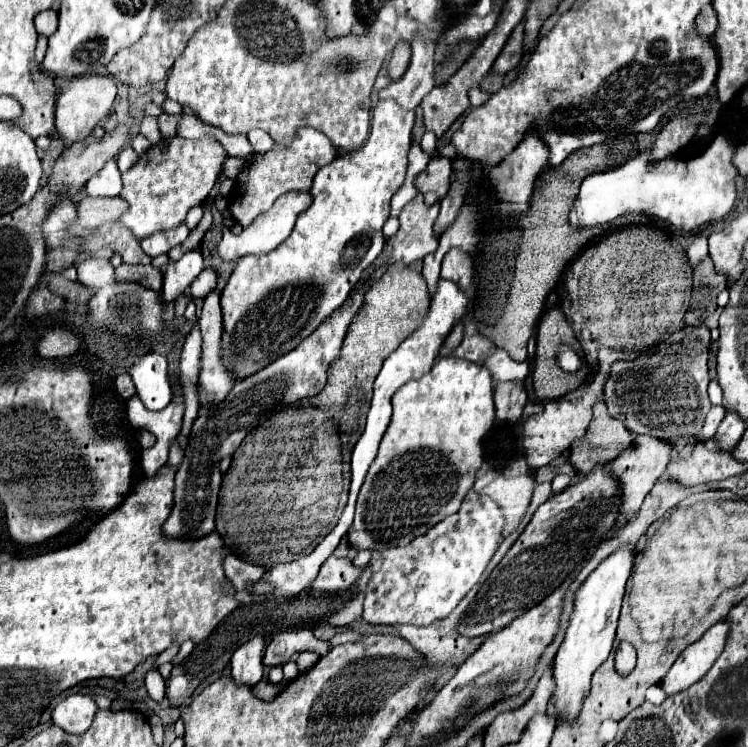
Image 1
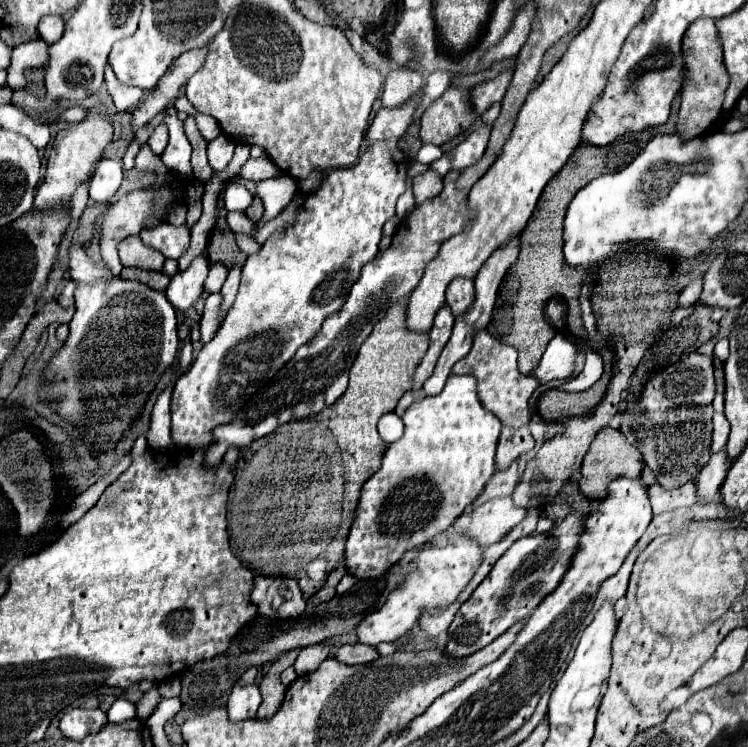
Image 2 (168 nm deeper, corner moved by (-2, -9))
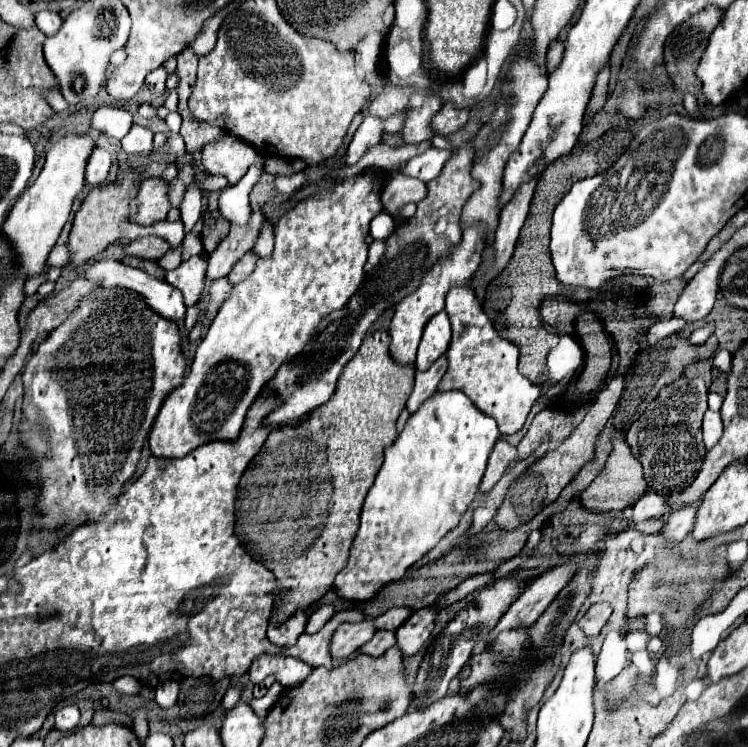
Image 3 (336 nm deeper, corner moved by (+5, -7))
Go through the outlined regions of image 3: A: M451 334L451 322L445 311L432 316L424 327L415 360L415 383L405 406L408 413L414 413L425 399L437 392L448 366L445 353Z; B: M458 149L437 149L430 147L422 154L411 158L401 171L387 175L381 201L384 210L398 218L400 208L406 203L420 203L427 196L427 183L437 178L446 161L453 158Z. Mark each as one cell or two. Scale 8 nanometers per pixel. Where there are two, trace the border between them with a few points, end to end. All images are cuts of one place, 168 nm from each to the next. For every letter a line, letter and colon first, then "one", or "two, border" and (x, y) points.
A: two, border (444, 353), (426, 369), (417, 369)
B: two, border (401, 171), (407, 175), (418, 177), (426, 183)

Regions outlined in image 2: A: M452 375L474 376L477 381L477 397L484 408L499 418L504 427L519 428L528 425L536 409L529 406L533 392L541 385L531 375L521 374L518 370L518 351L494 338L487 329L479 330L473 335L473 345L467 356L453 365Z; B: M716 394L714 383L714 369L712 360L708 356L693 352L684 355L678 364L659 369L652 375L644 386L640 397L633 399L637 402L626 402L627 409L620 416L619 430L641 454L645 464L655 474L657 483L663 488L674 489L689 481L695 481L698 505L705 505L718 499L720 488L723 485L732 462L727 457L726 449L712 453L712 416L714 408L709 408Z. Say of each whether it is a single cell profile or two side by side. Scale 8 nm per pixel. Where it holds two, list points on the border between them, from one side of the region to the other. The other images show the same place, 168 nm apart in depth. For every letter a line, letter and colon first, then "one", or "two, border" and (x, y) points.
A: one
B: two, border (711, 452), (707, 463), (698, 472), (695, 480)

